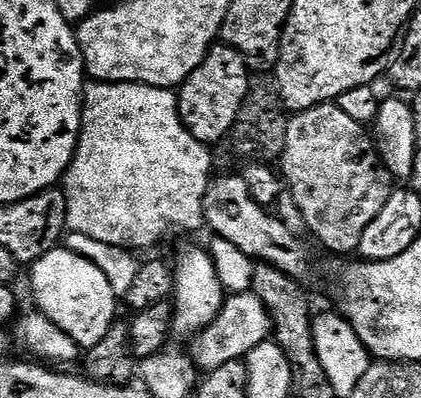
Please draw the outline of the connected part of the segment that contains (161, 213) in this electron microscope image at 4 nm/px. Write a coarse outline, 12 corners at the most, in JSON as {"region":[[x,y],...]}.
{"region":[[94,81],[66,226],[130,251],[202,229],[178,94]]}

